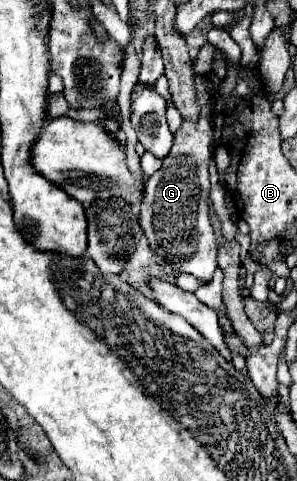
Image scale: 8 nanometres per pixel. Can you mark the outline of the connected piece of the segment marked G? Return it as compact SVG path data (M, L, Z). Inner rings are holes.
M196 74L196 92L200 104L200 120L196 124L182 122L182 128L174 136L174 146L162 162L162 168L146 180L146 198L140 204L140 226L152 246L152 250L164 258L176 272L186 272L202 282L210 282L218 268L218 244L214 230L210 228L210 144L212 144L212 94L206 88L206 78Z

